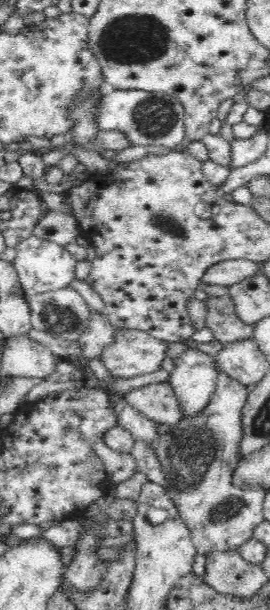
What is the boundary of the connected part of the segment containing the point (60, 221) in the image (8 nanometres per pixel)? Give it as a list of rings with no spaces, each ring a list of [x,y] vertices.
[[[48,211],[33,232],[34,237],[62,246],[76,242],[79,235],[79,226],[74,217],[70,214],[54,211]]]

